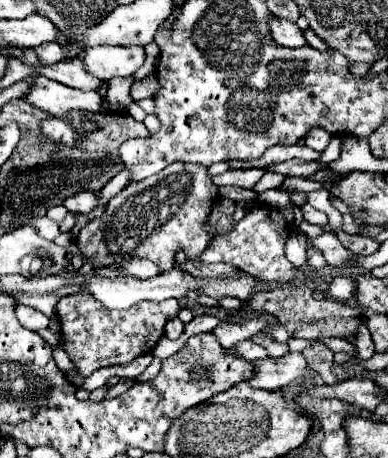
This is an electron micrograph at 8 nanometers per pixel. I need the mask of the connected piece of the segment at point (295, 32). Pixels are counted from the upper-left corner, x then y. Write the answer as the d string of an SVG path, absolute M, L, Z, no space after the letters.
M273 16L269 26L271 26L271 36L273 36L273 40L275 40L277 44L287 46L287 48L299 48L299 46L303 48L303 46L307 46L305 36L303 36L303 32L299 30L297 24Z

